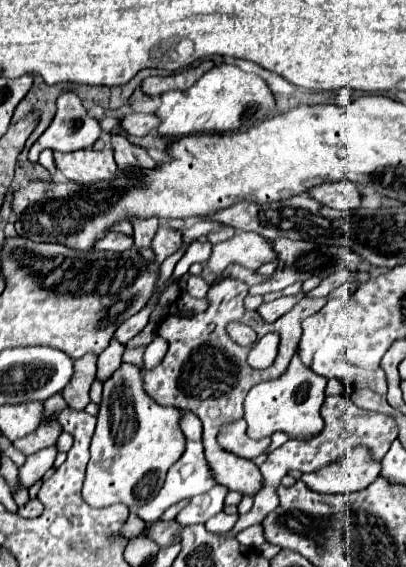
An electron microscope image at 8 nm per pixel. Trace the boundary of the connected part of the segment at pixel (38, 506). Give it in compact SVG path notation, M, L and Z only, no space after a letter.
M29 500L29 504L19 508L19 516L25 516L25 518L37 518L41 512L43 512L43 504L37 500Z

